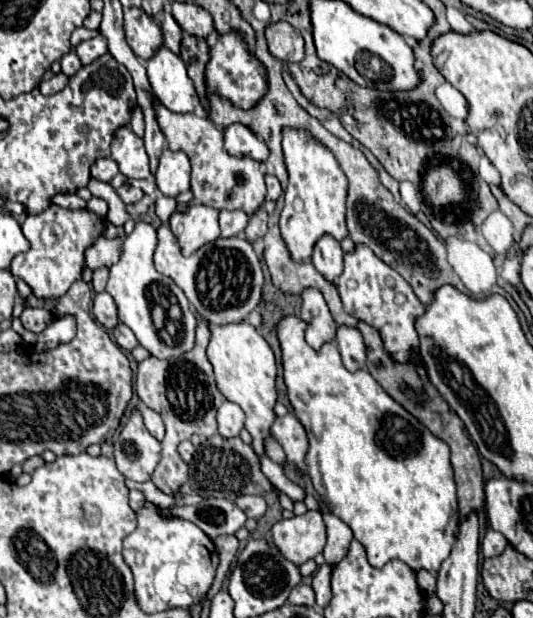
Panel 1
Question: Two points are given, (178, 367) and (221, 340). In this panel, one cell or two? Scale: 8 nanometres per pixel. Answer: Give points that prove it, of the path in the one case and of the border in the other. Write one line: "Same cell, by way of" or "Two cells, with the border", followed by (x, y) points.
Two cells, with the border (209, 324), (212, 337), (206, 352), (208, 360), (214, 369), (218, 390), (224, 395), (226, 401)

